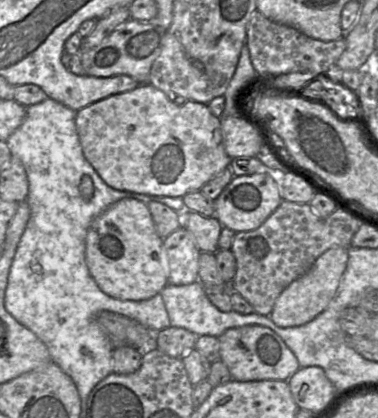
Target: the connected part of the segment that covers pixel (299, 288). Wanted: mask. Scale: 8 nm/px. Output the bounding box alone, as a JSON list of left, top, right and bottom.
[269,247,349,327]

